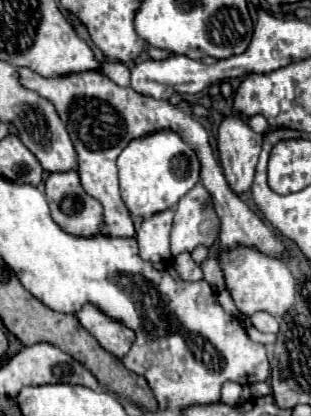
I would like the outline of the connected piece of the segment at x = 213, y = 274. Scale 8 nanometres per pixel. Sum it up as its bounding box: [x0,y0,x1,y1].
[201,259,225,285]

